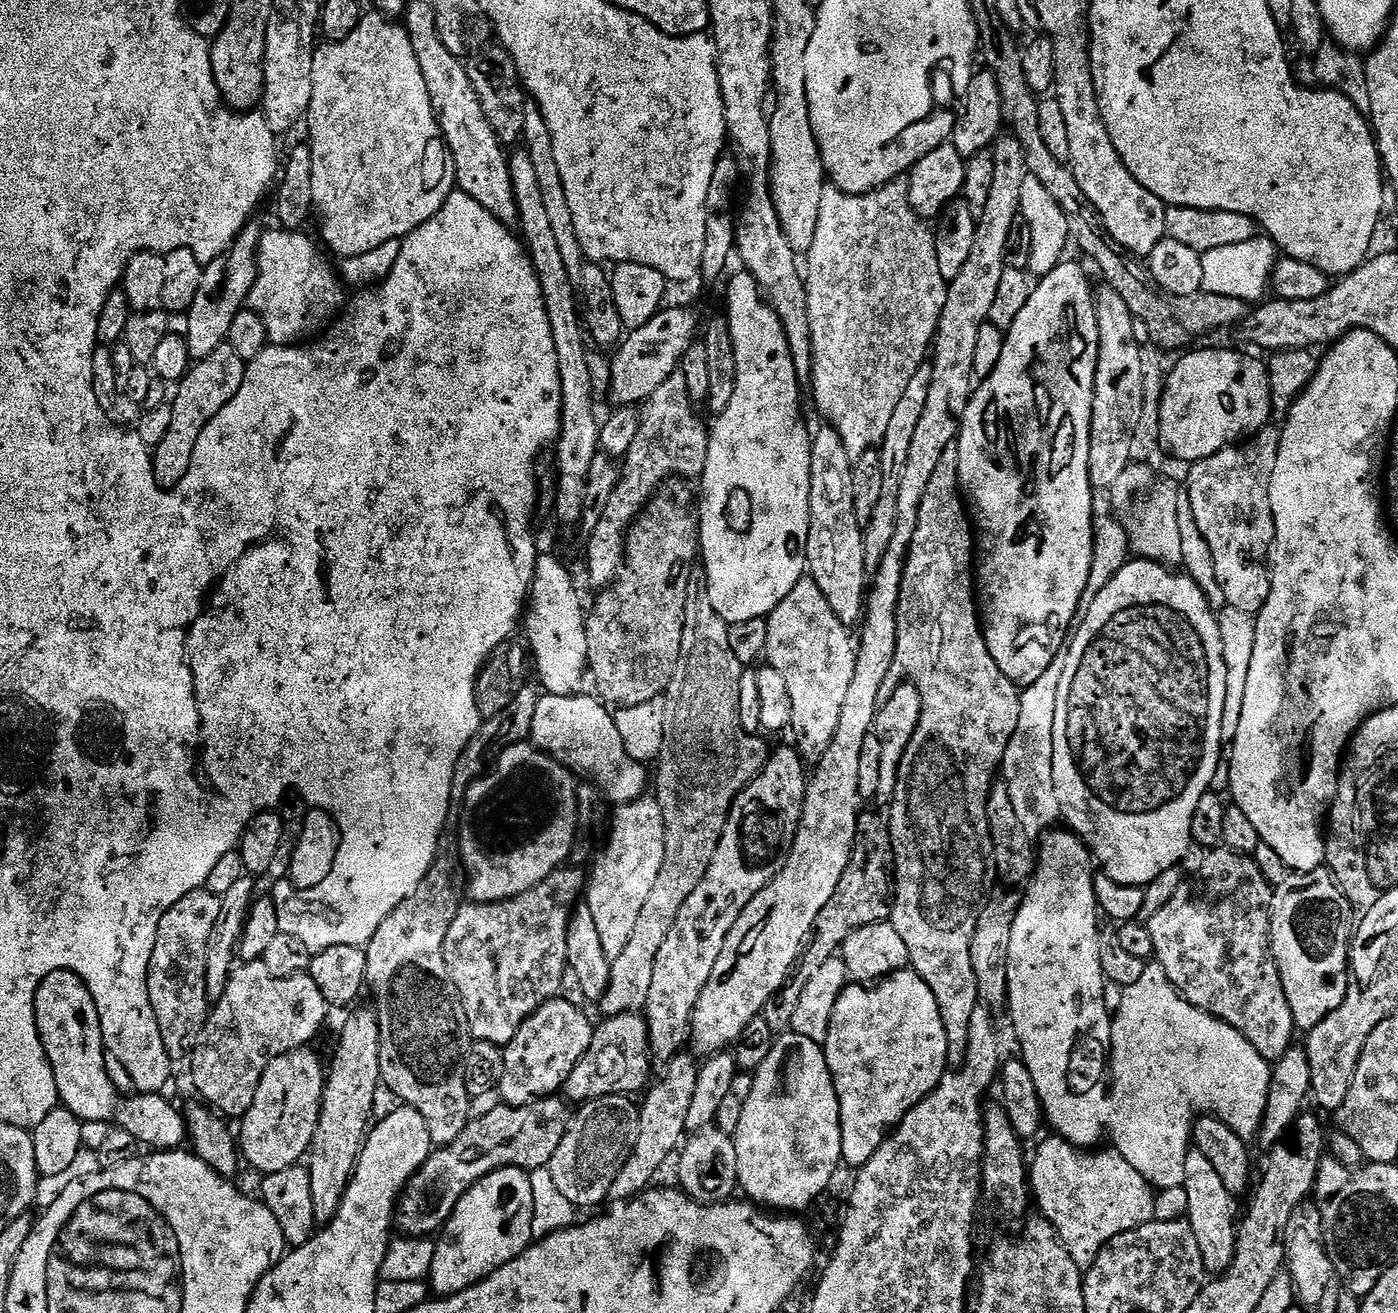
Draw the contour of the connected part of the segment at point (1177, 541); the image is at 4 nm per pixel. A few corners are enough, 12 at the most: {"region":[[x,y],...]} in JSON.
{"region":[[1139,462],[1120,484],[1149,491],[1126,524],[1131,555],[1182,565],[1178,498]]}

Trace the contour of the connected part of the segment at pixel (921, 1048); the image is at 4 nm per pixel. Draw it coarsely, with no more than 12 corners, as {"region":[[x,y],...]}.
{"region":[[911,970],[834,1002],[822,1047],[859,1170],[950,1068]]}

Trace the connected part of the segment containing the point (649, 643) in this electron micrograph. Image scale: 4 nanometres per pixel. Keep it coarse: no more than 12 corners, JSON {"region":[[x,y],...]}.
{"region":[[660,483],[624,537],[626,571],[587,613],[609,705],[667,689],[700,529]]}

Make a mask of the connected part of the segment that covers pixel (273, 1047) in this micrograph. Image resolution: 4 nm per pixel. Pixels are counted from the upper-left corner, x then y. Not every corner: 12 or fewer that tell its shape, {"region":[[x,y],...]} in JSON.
{"region":[[233,967],[190,1057],[207,1107],[243,1118],[266,1066],[330,1006],[310,974]]}

